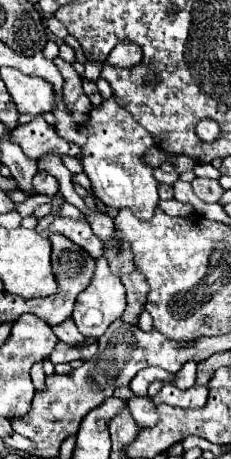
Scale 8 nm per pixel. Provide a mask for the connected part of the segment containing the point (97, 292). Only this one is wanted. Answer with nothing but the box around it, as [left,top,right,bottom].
[71,257,125,337]

